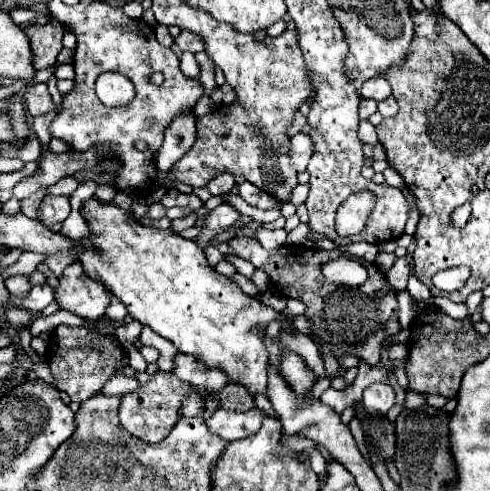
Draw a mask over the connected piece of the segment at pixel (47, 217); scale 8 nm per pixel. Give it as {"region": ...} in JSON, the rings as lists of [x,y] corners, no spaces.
{"region":[[[44,197],[40,207],[38,207],[38,219],[44,225],[54,225],[62,223],[70,215],[70,201],[68,197]]]}

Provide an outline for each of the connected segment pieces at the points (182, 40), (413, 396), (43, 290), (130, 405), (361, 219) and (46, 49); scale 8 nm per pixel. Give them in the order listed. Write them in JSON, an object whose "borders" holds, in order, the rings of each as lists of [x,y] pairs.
{"borders":[[[[182,31],[176,39],[174,39],[178,51],[190,51],[190,53],[198,53],[204,51],[204,39],[200,39],[200,35],[192,35],[190,31]]],[[[411,389],[406,390],[405,408],[409,410],[418,409],[422,405],[425,405],[426,401],[423,396],[419,393],[412,391]]],[[[40,285],[40,287],[32,287],[32,291],[28,293],[26,299],[8,299],[8,305],[12,307],[20,307],[20,309],[26,309],[26,311],[32,311],[32,313],[38,313],[42,311],[50,301],[54,299],[54,293],[50,289],[50,285]]],[[[156,371],[154,375],[150,375],[150,381],[146,385],[140,385],[136,391],[126,393],[122,397],[120,409],[118,409],[118,419],[120,425],[130,433],[136,435],[138,439],[144,439],[148,443],[158,443],[162,439],[168,437],[168,433],[172,431],[172,427],[178,421],[178,411],[180,411],[180,403],[182,399],[190,393],[190,391],[198,391],[202,395],[202,399],[210,397],[206,395],[202,389],[192,387],[182,383],[174,373],[164,373],[164,371]]],[[[362,191],[362,193],[352,193],[344,205],[338,207],[336,213],[336,231],[342,237],[354,235],[360,229],[366,227],[366,221],[376,203],[376,197],[373,193]]],[[[46,23],[46,25],[32,25],[26,29],[26,35],[32,43],[34,53],[34,67],[46,69],[56,63],[56,55],[62,49],[64,27],[60,23]]]]}

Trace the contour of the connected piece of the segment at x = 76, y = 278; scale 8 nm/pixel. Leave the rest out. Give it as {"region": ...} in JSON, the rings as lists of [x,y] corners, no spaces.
{"region":[[[78,261],[68,265],[60,275],[60,287],[56,291],[56,301],[62,309],[84,317],[98,319],[110,305],[112,293],[98,279],[90,279]]]}

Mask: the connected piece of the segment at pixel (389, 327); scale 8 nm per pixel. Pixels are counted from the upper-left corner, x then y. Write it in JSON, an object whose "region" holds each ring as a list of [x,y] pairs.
{"region":[[[238,235],[228,245],[236,251],[238,257],[250,261],[256,269],[262,269],[268,273],[272,285],[282,291],[284,297],[300,299],[306,305],[306,317],[312,321],[312,335],[320,343],[322,355],[336,355],[336,359],[344,355],[354,355],[360,361],[368,365],[376,365],[380,361],[380,347],[382,341],[390,335],[400,333],[398,323],[398,301],[394,295],[382,295],[376,297],[378,289],[386,287],[386,279],[382,273],[366,263],[364,259],[358,259],[366,271],[368,279],[362,285],[350,287],[350,285],[338,285],[332,281],[326,281],[322,275],[322,265],[328,261],[334,261],[340,257],[340,249],[334,251],[320,251],[304,245],[284,245],[276,251],[266,251],[256,239]]]}

